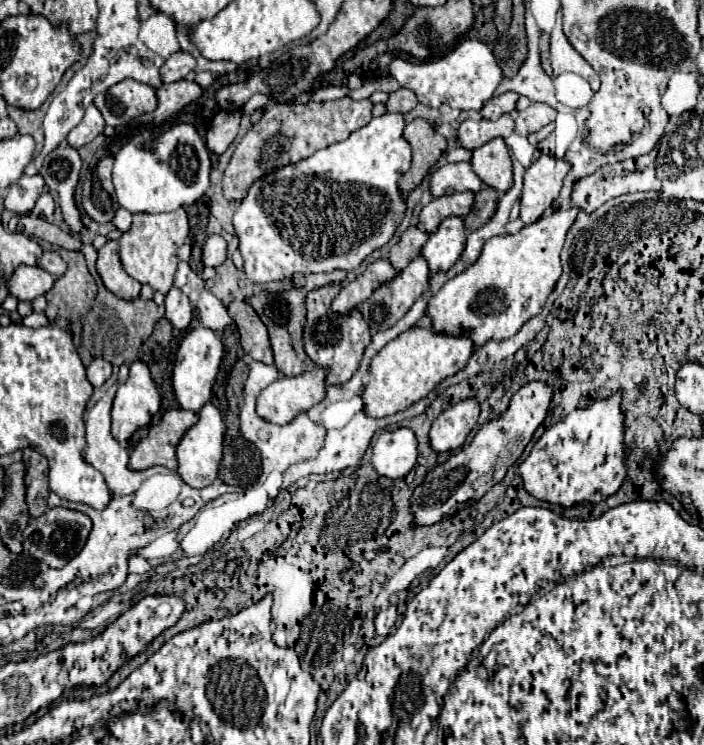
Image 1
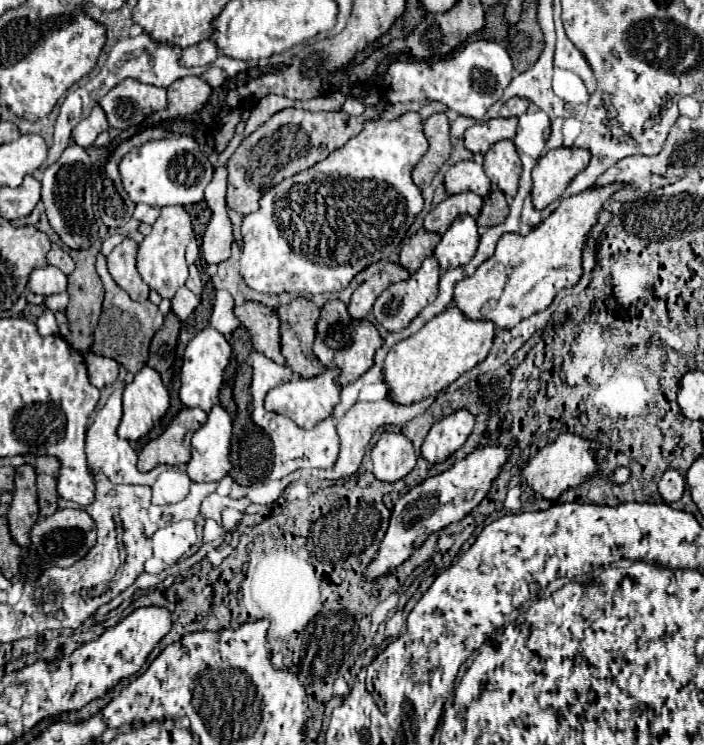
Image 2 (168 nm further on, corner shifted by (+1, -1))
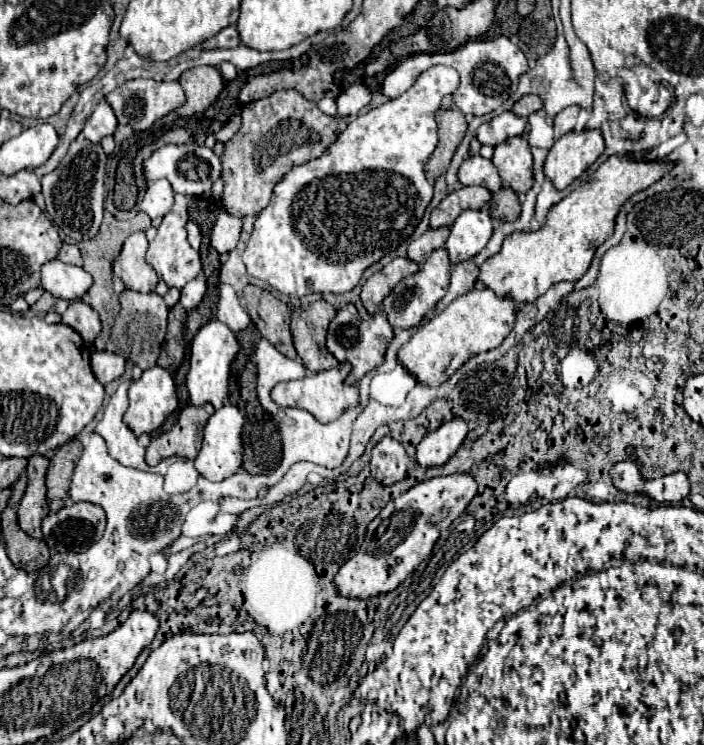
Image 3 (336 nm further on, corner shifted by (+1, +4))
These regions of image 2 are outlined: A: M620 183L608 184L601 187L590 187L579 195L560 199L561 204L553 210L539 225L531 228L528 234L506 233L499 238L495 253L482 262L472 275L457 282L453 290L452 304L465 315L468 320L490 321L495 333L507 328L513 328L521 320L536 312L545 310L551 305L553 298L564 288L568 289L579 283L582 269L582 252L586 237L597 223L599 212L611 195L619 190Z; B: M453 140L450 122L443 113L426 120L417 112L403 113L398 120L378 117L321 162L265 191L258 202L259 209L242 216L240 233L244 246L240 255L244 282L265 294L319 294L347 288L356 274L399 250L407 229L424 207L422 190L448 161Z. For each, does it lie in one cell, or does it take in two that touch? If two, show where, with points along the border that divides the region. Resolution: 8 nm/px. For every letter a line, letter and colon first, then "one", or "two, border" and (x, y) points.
A: one
B: two, border (424, 120), (421, 131), (427, 141), (427, 149), (411, 171), (412, 181), (421, 190)

